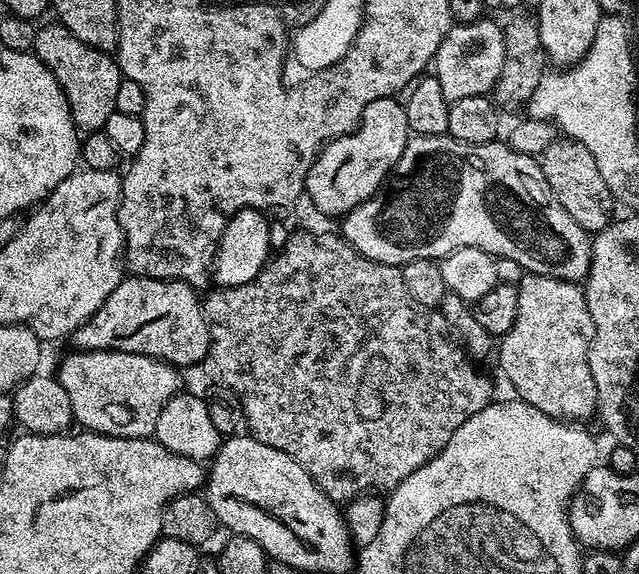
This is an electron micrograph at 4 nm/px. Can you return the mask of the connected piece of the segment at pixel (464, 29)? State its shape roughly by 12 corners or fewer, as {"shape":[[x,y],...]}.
{"shape":[[452,24],[433,75],[447,102],[492,92],[502,24]]}

